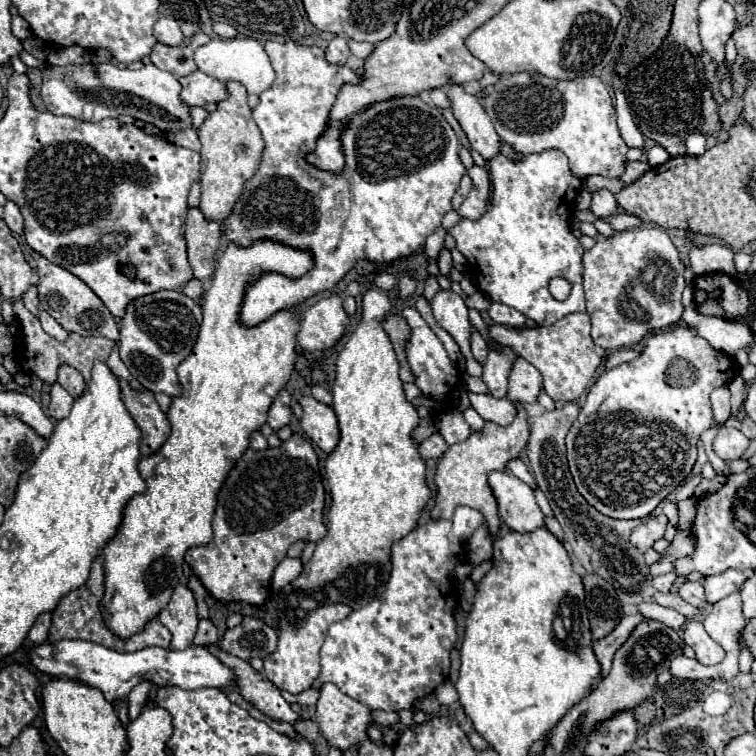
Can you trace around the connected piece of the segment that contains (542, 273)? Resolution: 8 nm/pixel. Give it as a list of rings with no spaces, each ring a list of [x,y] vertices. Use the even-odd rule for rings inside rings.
[[[544,150],[528,154],[514,162],[498,154],[488,162],[492,176],[492,206],[480,220],[462,218],[450,234],[456,240],[456,248],[468,260],[470,274],[480,292],[492,302],[506,304],[526,318],[532,318],[538,326],[552,326],[572,312],[586,312],[584,290],[582,290],[582,254],[584,248],[572,234],[572,216],[576,196],[582,190],[582,180],[576,178],[568,168],[568,158],[560,150]],[[554,276],[564,276],[572,282],[572,292],[564,302],[556,302],[548,292],[548,282]]]

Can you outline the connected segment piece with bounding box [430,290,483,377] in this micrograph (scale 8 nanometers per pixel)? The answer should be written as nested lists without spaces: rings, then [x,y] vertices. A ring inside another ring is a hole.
[[[440,290],[430,300],[432,312],[436,322],[456,340],[466,360],[465,371],[475,377],[482,376],[482,366],[470,352],[470,320],[468,320],[468,308],[460,294],[452,290]]]

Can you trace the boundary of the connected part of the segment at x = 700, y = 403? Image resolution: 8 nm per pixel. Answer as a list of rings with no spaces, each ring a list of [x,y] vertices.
[[[674,326],[648,338],[638,360],[604,370],[590,388],[580,416],[566,434],[568,466],[578,492],[600,514],[618,520],[646,518],[684,482],[696,462],[696,442],[712,426],[710,392],[738,374],[736,364],[688,326]]]

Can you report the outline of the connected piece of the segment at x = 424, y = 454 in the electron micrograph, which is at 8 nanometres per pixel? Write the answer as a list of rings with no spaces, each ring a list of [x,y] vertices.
[[[434,432],[430,438],[426,438],[426,440],[420,444],[420,448],[418,448],[422,460],[440,458],[440,454],[444,454],[444,450],[448,450],[448,444],[444,442],[444,438],[442,438],[438,432]]]

